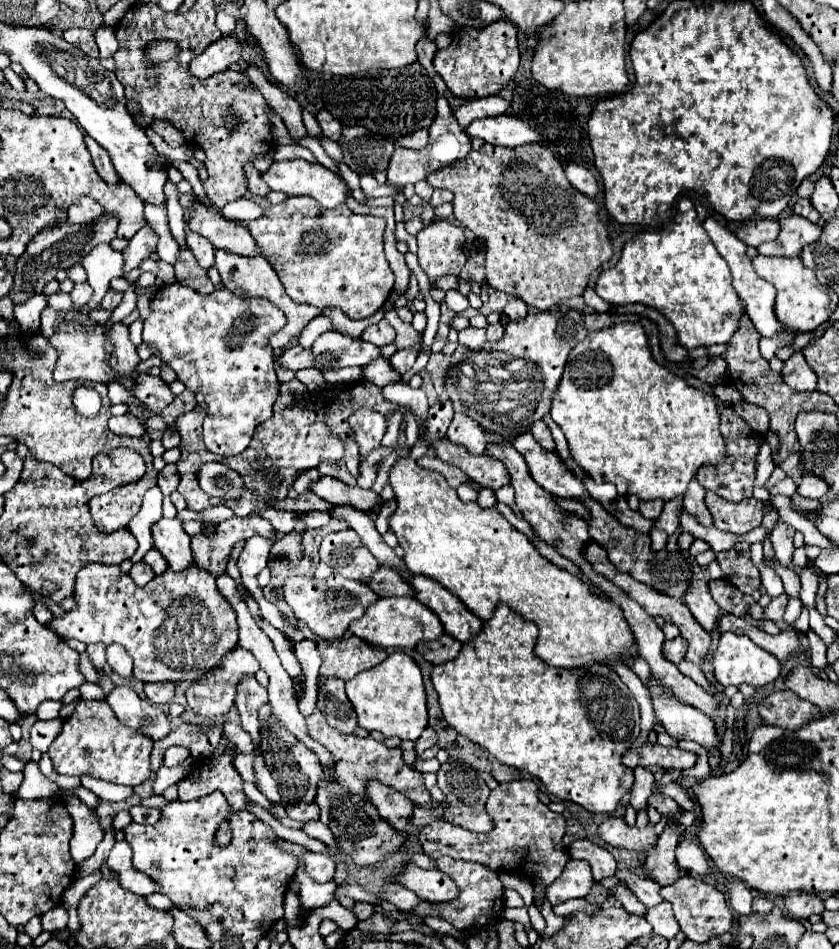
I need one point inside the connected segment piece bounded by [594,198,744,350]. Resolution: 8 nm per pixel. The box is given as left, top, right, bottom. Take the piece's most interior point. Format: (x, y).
(677, 270)

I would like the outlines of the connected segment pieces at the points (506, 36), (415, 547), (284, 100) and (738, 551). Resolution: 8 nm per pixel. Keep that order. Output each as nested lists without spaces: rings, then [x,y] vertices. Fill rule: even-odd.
[[[498,20],[484,28],[456,28],[448,48],[438,50],[434,68],[458,98],[486,98],[498,94],[516,74],[520,62],[518,32],[510,20]]]
[[[398,456],[396,464],[390,470],[390,486],[394,490],[398,506],[388,518],[388,526],[396,534],[398,544],[404,550],[404,562],[408,570],[440,582],[446,590],[458,596],[466,604],[466,608],[480,620],[489,620],[499,602],[508,604],[508,608],[524,616],[524,620],[538,624],[540,636],[534,644],[534,652],[554,668],[582,668],[592,662],[610,664],[638,654],[634,634],[624,620],[620,606],[612,600],[598,598],[574,574],[542,558],[534,550],[530,540],[522,532],[518,532],[496,508],[480,508],[476,502],[462,502],[442,474],[420,468],[410,456]]]
[[[248,64],[246,66],[246,76],[252,82],[254,88],[258,88],[262,92],[262,96],[266,98],[266,102],[270,104],[270,108],[284,120],[288,132],[298,140],[302,136],[306,136],[306,128],[302,122],[302,106],[288,96],[284,90],[280,90],[276,84],[272,84],[258,66]]]
[[[736,542],[730,550],[726,552],[716,552],[716,562],[722,568],[724,580],[740,588],[744,594],[754,594],[762,580],[760,572],[754,566],[750,558],[750,544],[748,542]]]

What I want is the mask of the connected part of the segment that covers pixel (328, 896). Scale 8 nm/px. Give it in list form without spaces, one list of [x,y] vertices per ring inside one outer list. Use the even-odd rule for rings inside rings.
[[[300,866],[294,874],[294,882],[298,882],[298,886],[300,886],[300,902],[306,910],[316,908],[316,906],[324,906],[334,898],[334,890],[336,890],[334,882],[316,884],[308,876],[308,872],[304,872],[304,868],[300,868]]]

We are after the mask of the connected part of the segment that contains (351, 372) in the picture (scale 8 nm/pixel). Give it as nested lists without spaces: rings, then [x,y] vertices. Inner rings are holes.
[[[340,368],[340,372],[326,372],[324,380],[338,384],[338,382],[358,382],[362,378],[362,368]]]

